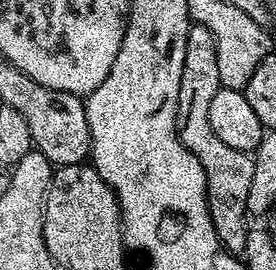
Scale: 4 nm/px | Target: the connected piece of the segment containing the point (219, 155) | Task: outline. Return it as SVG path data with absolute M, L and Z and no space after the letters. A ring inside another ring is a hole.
M193 24L187 34L187 54L183 54L183 78L179 78L179 106L177 107L177 136L199 158L207 178L207 198L211 222L219 242L234 254L244 253L247 242L247 194L251 191L251 174L255 174L253 156L240 152L215 135L209 111L211 98L221 89L219 54L211 30Z

